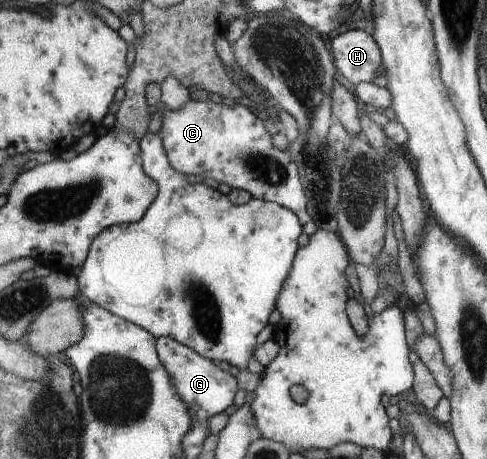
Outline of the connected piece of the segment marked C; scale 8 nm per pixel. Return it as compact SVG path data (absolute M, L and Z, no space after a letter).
M189 99L179 109L171 110L166 106L163 110L159 130L160 141L172 169L185 175L198 175L206 182L225 190L239 189L247 191L253 198L277 203L298 216L304 233L310 235L319 228L308 213L307 199L297 165L287 151L280 151L272 145L272 137L264 127L264 118L259 112L250 106L236 103L229 107L224 103L215 103L211 99L206 101Z

